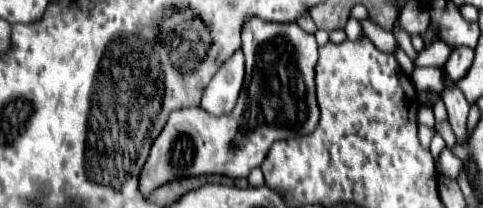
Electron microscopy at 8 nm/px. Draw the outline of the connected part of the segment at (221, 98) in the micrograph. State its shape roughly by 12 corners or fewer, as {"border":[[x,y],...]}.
{"border":[[244,52],[218,68],[200,106],[230,114],[244,82]]}

